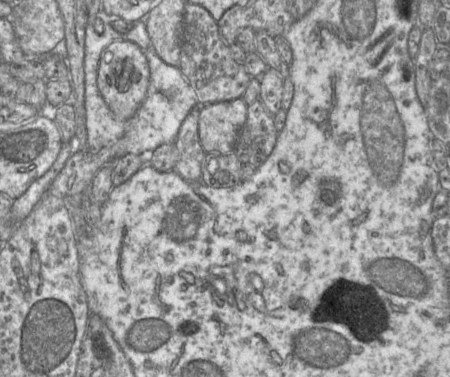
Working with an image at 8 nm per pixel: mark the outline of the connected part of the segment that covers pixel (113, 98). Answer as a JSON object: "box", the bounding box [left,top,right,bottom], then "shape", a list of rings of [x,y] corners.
{"box":[97,40,150,120],"shape":[[[128,40],[114,41],[105,47],[98,66],[97,85],[114,116],[128,120],[134,116],[146,98],[150,81],[150,69],[145,51]]]}

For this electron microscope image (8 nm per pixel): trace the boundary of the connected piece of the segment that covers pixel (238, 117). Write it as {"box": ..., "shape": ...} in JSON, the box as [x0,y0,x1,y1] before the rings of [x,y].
{"box":[199,97,247,153],"shape":[[[242,97],[200,106],[199,140],[206,153],[235,151],[239,132],[247,119],[247,107]]]}

